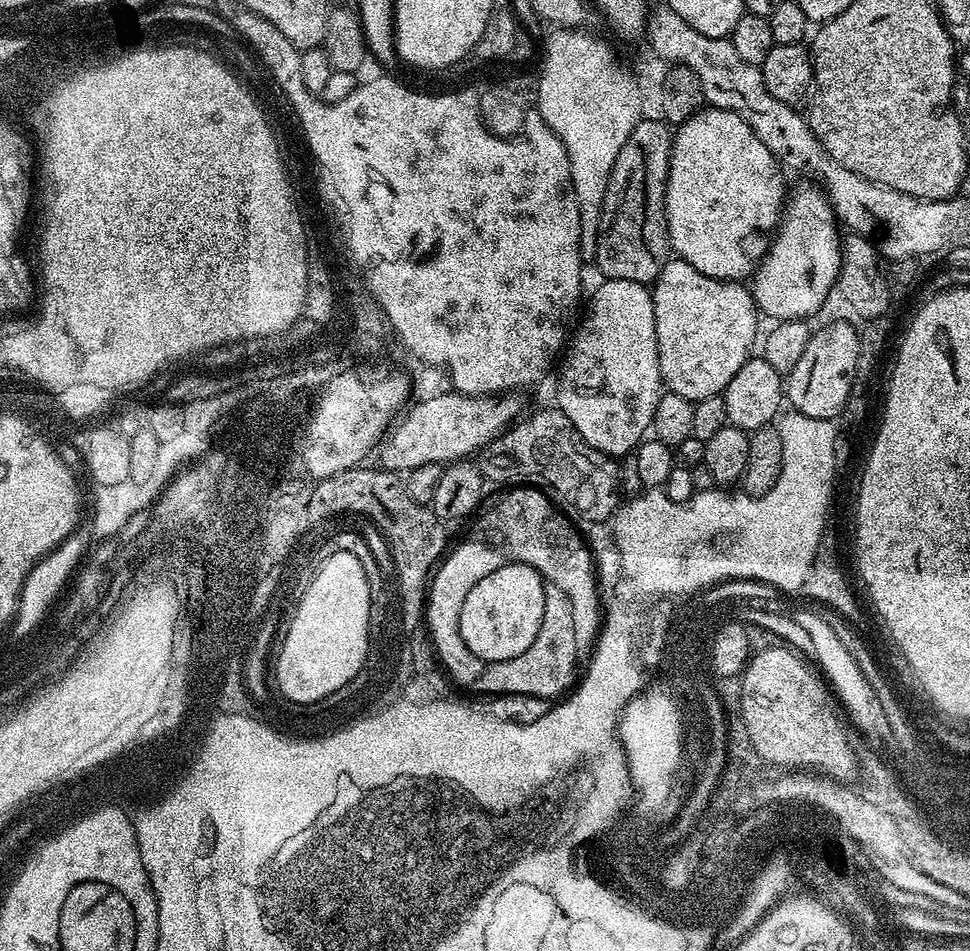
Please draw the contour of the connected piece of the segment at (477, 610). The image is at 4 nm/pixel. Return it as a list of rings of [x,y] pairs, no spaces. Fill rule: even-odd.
[[[505,564],[479,577],[462,604],[462,642],[482,661],[517,658],[538,638],[544,620],[546,581],[538,570],[524,564]]]

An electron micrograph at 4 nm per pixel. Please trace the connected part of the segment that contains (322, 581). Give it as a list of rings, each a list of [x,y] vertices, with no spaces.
[[[336,552],[322,562],[316,576],[308,581],[308,589],[294,608],[296,617],[288,624],[284,644],[279,645],[274,673],[277,686],[286,699],[295,703],[317,703],[336,690],[342,690],[360,671],[367,648],[362,644],[362,620],[370,606],[369,569],[354,553]]]

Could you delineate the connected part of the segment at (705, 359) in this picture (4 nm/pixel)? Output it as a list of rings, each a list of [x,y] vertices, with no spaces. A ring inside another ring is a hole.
[[[679,258],[669,259],[650,291],[663,387],[693,402],[721,395],[757,347],[758,309],[751,291],[734,280],[710,278]]]

